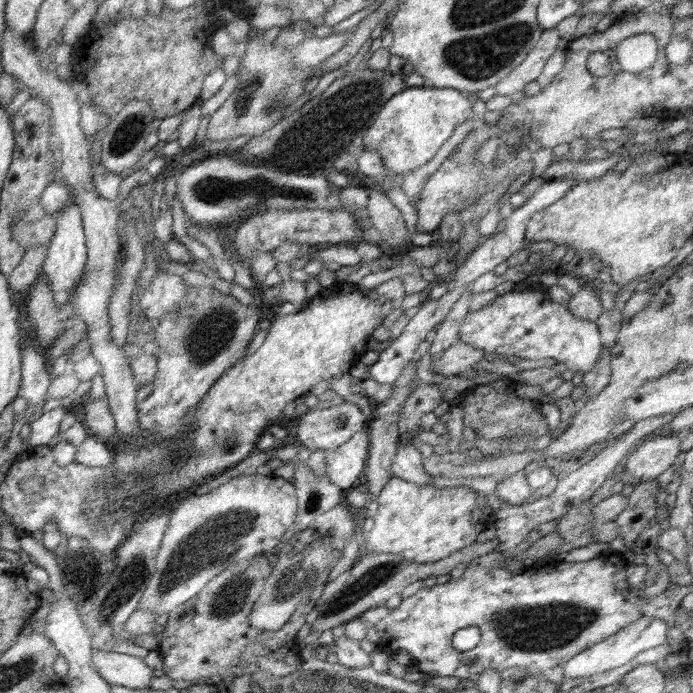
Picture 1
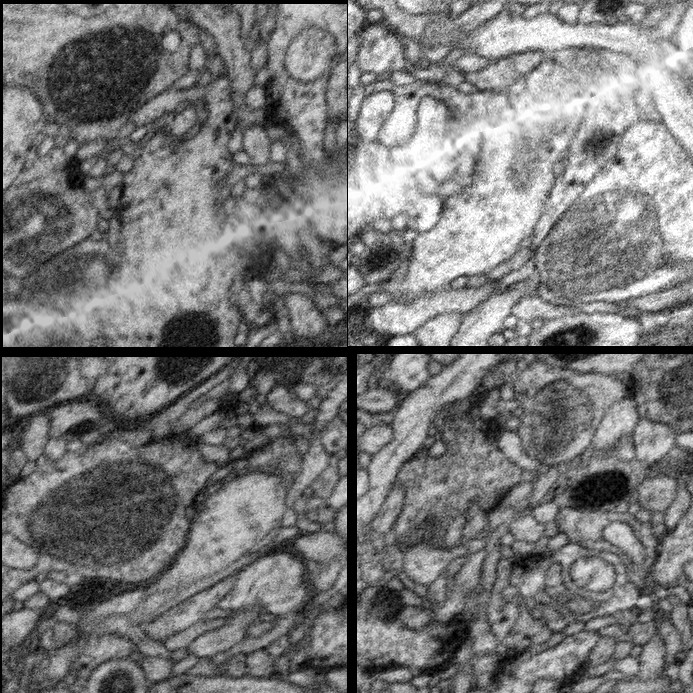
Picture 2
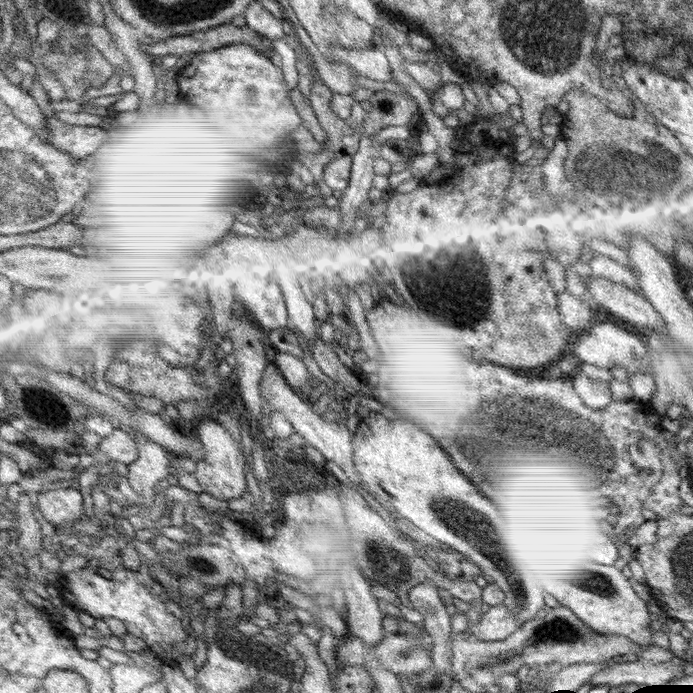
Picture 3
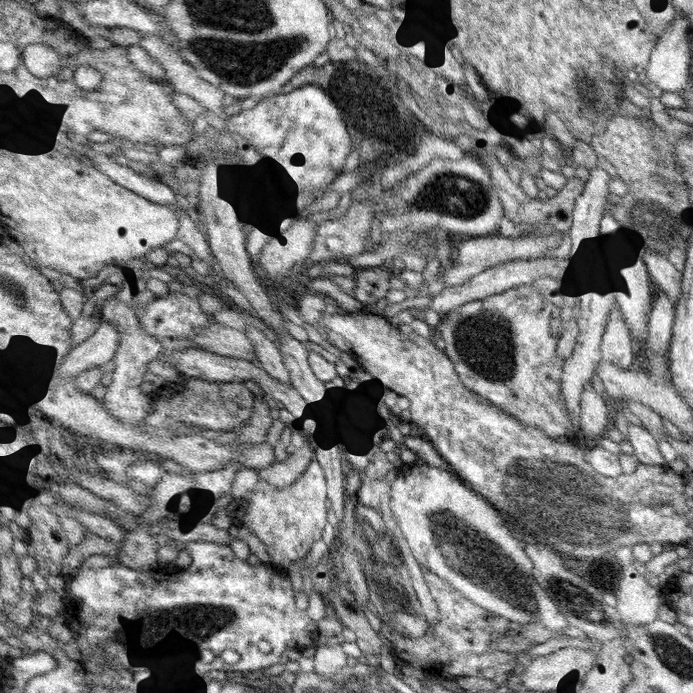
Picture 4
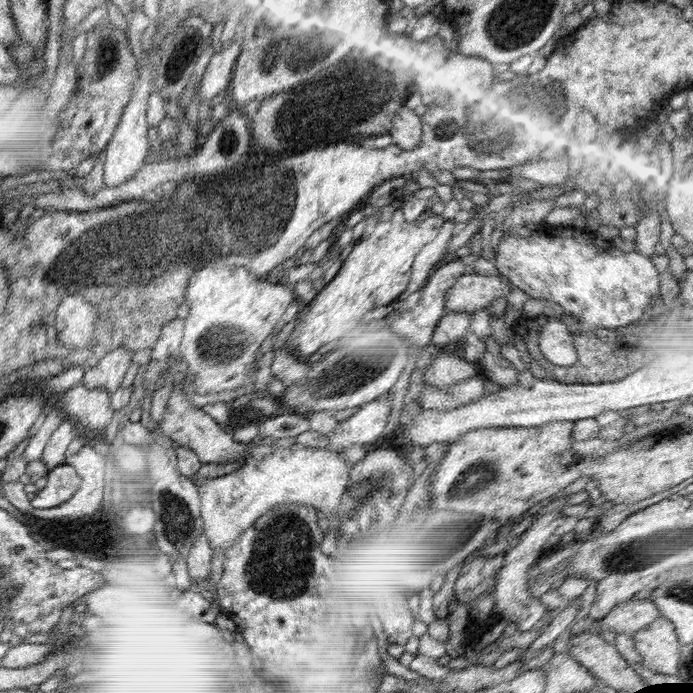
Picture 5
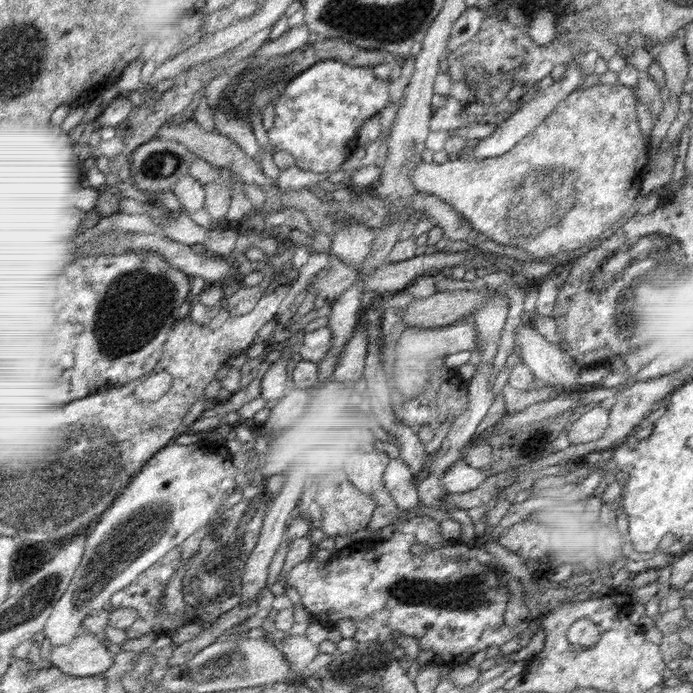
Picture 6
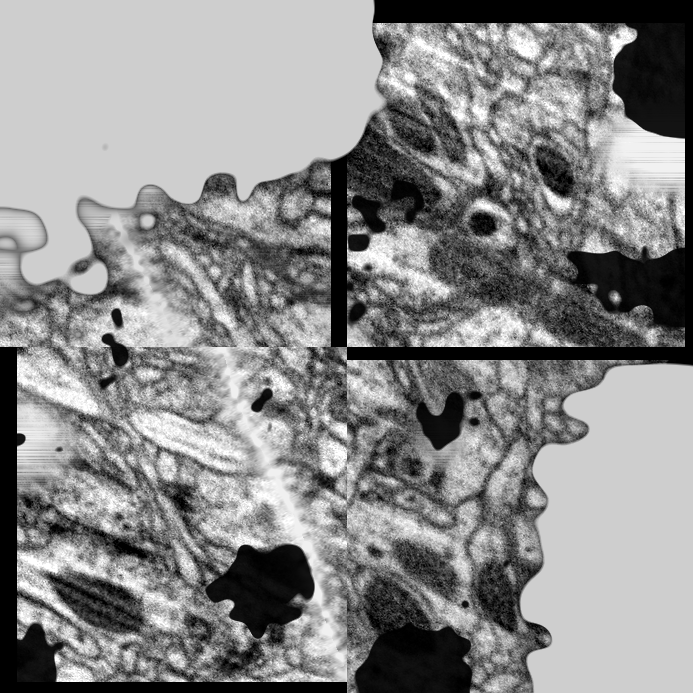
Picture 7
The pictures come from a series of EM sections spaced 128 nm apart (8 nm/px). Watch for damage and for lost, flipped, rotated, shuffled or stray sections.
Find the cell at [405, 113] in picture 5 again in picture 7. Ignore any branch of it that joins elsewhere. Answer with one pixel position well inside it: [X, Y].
[296, 204]

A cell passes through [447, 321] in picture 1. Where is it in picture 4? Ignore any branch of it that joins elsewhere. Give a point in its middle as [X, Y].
[268, 351]

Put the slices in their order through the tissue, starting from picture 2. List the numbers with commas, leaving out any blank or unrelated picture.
2, 3, 6, 4, 1, 7, 5

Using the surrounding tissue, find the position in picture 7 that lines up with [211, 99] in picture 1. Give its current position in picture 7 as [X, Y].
[479, 135]

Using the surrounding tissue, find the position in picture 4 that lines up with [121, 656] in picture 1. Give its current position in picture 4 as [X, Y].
[566, 650]

